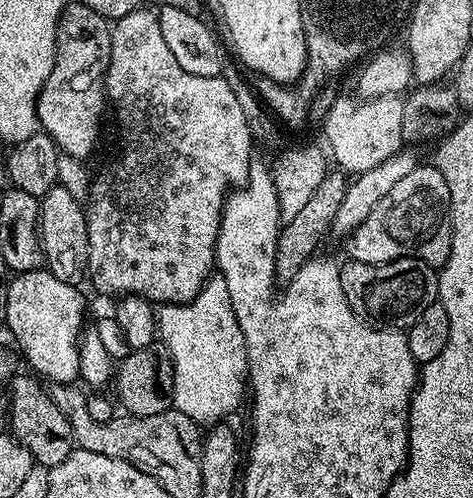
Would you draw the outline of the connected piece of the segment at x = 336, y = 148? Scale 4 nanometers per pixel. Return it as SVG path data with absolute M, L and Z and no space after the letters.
M385 95L379 99L338 99L326 115L326 143L329 154L346 173L361 173L376 169L397 151L403 150L402 99Z

